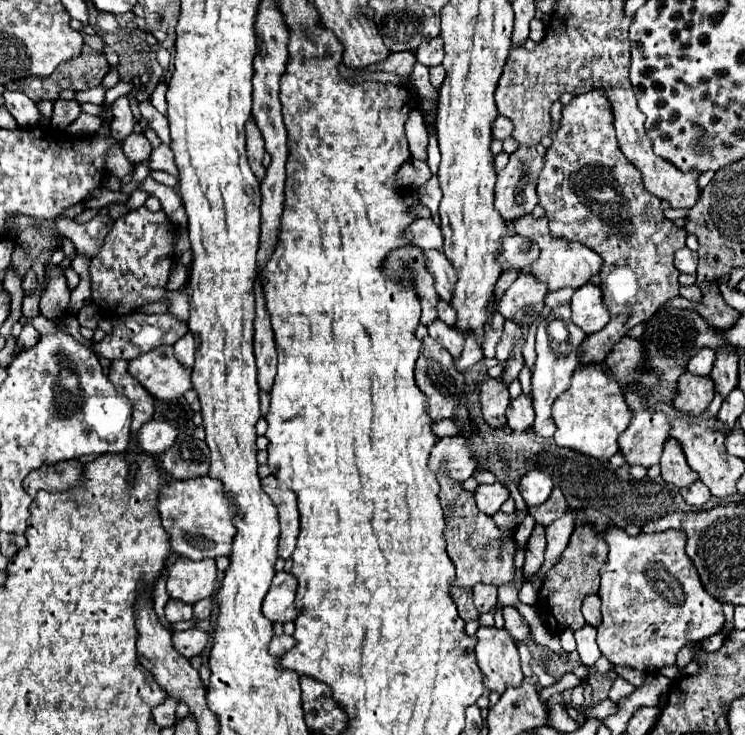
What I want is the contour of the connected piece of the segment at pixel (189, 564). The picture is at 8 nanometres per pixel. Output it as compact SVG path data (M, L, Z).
M177 557L177 561L167 571L167 591L171 599L181 599L183 603L197 603L215 593L217 567L215 559L191 561Z

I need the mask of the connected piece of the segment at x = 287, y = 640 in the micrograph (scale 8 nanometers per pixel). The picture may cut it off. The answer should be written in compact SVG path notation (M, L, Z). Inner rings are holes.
M275 635L271 645L269 645L269 653L275 655L275 657L281 657L285 655L291 647L295 645L295 637L293 635Z

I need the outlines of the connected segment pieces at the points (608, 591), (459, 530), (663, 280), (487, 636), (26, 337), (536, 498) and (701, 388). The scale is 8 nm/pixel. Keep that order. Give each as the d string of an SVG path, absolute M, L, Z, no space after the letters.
M611 527L603 533L603 539L609 545L609 559L601 569L599 597L603 603L603 621L597 627L597 643L613 665L627 665L641 673L657 673L663 667L675 665L679 649L687 643L701 643L703 639L721 633L725 623L721 603L703 589L699 575L695 575L695 565L685 553L687 537L683 537L681 531L667 529L629 537L623 529Z
M439 475L439 499L445 511L445 541L447 541L447 555L457 569L455 583L457 587L475 587L477 583L489 585L503 585L513 581L515 565L513 557L517 551L517 541L513 535L507 535L503 527L497 527L489 515L483 515L477 505L473 493L465 491L461 481L451 479L449 475Z
M601 91L577 95L567 107L563 107L561 127L553 139L553 145L547 149L543 169L539 173L537 195L539 205L545 209L545 217L549 219L553 237L555 233L561 233L565 239L583 243L585 247L593 249L603 259L599 277L605 305L611 311L611 321L599 333L587 337L583 343L581 365L603 361L611 347L619 343L619 339L625 337L631 327L647 321L659 307L679 295L679 271L673 265L673 253L685 247L687 231L663 215L661 201L643 187L641 171L635 169L621 153L615 127L611 123L611 105Z
M479 625L477 629L477 665L485 675L485 687L503 693L507 685L521 685L523 673L519 665L517 643L505 629Z
M25 325L23 331L21 331L21 335L19 335L19 339L17 339L19 347L23 347L23 349L33 347L37 341L39 341L39 333L37 333L37 329L33 325Z
M539 469L539 471L529 471L519 485L519 491L527 503L527 507L535 507L547 501L547 497L551 495L553 489L553 481L551 475L547 475L547 471Z
M687 373L679 379L679 395L675 397L675 407L677 411L683 411L683 415L687 413L689 419L699 419L713 397L715 387L711 383L711 377L697 377Z

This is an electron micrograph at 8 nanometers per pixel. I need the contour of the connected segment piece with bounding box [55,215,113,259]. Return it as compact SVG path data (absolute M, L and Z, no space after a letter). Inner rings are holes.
M95 215L87 223L79 223L69 217L55 221L55 231L71 239L77 247L77 253L85 255L87 259L93 259L99 253L99 249L103 247L103 239L111 231L111 227L113 221L109 215Z

